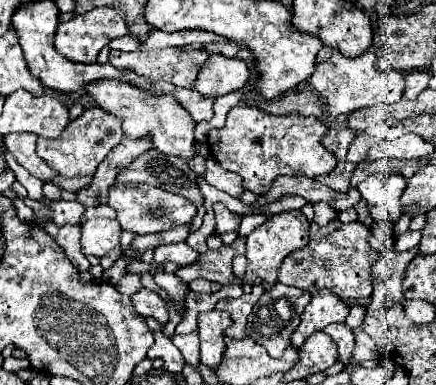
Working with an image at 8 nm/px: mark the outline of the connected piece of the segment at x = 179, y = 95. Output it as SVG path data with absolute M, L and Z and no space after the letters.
M172 85L172 97L176 97L176 101L192 115L192 119L198 123L198 121L208 121L212 119L214 111L212 111L212 105L214 101L212 99L202 99L202 95L198 95L198 91L194 89L180 89L180 87L174 87Z

